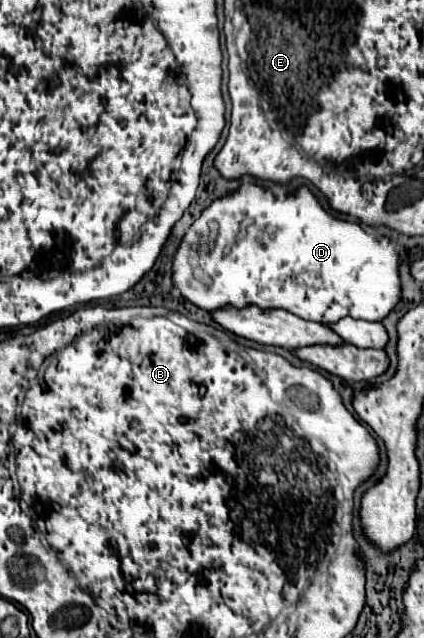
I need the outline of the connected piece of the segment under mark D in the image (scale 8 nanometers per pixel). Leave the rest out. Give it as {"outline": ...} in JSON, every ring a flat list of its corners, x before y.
{"outline":[[242,184,238,190,212,200,188,228,172,260,172,284,188,302,206,312,216,312,226,306,238,310,258,306,260,310,282,308,298,318,320,324,336,324,344,316,382,322,392,308,402,302,398,266,398,248,388,236,374,236,370,228,358,222,338,220,320,204,306,184,292,194,284,188,276,188,274,192,258,184]]}

